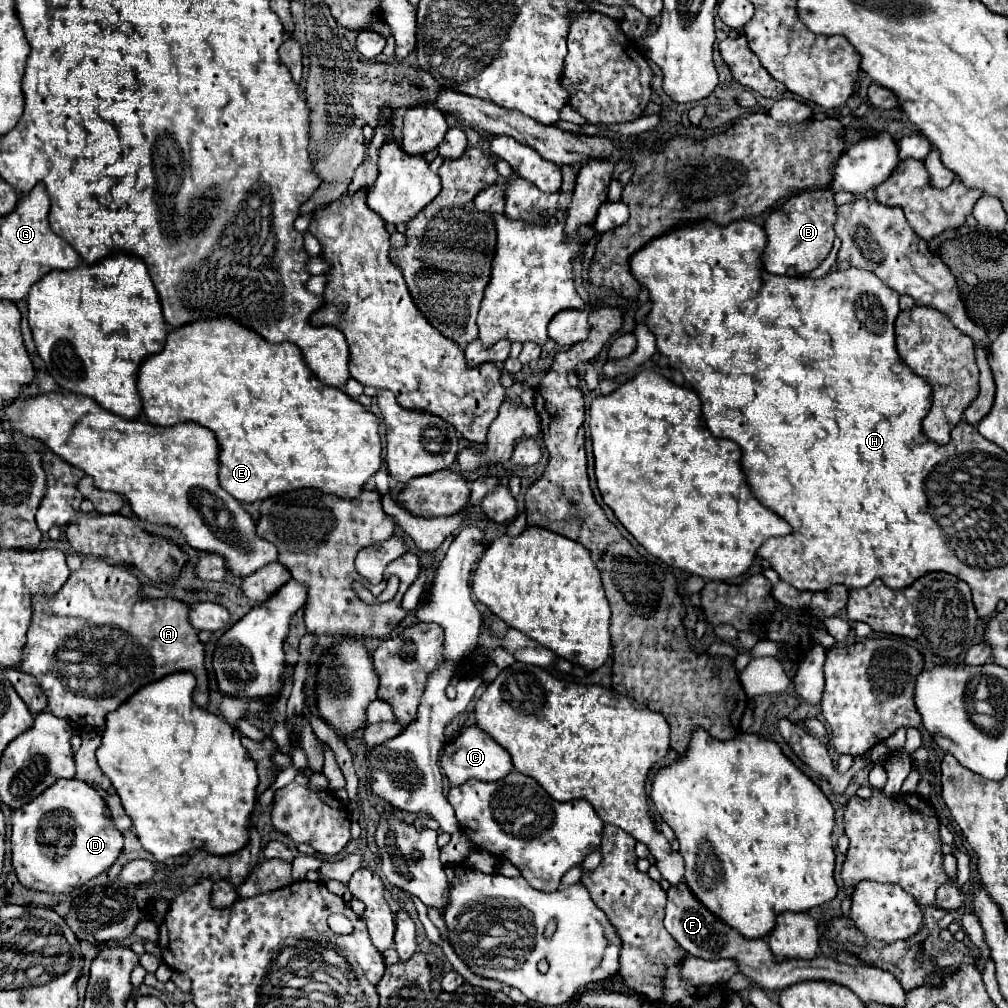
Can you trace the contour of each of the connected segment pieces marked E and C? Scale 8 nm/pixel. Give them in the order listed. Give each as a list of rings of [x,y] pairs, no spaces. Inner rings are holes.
[[[225,316],[225,320],[197,320],[195,324],[185,324],[181,330],[171,330],[165,348],[159,354],[153,354],[147,360],[143,360],[139,368],[137,388],[141,394],[141,402],[143,402],[143,412],[151,424],[173,426],[179,422],[197,422],[215,432],[217,442],[219,442],[219,470],[217,470],[219,484],[225,492],[229,492],[239,502],[265,500],[273,494],[307,488],[307,486],[337,494],[341,498],[355,498],[359,490],[363,488],[363,484],[381,468],[381,462],[383,462],[383,444],[381,444],[379,422],[375,414],[365,410],[357,400],[349,398],[341,388],[327,386],[315,374],[311,374],[297,344],[291,344],[291,342],[271,344],[263,336],[257,336],[255,332],[251,332],[251,328],[241,328],[239,320],[229,320],[229,316]]]
[[[467,726],[457,734],[457,738],[453,738],[451,742],[445,744],[443,756],[441,756],[441,768],[449,780],[449,786],[453,788],[453,786],[465,784],[465,780],[471,780],[471,778],[477,778],[481,782],[497,782],[513,770],[513,764],[511,764],[509,752],[505,748],[501,748],[497,742],[493,742],[477,726]]]

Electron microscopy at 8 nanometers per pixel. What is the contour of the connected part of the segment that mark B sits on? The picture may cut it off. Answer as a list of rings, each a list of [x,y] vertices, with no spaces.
[[[817,188],[817,190],[805,190],[795,196],[791,196],[785,204],[775,208],[767,222],[767,248],[763,252],[763,266],[771,274],[781,276],[799,276],[815,270],[831,252],[833,240],[835,240],[835,192],[831,188]]]

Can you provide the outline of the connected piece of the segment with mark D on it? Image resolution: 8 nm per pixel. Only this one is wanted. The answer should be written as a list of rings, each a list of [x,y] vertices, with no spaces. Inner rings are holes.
[[[77,778],[71,780],[57,780],[51,788],[47,788],[37,800],[25,804],[25,808],[19,808],[11,816],[13,824],[13,834],[11,834],[11,862],[17,872],[19,882],[25,888],[31,890],[41,890],[49,894],[63,894],[63,892],[73,892],[75,888],[83,886],[91,878],[99,876],[107,868],[115,864],[119,854],[123,852],[123,834],[115,828],[113,820],[107,814],[105,800],[103,796],[87,782],[81,782]],[[53,810],[65,810],[75,818],[73,824],[73,842],[65,856],[53,854],[55,850],[51,846],[43,846],[39,832],[39,822],[47,812]]]

